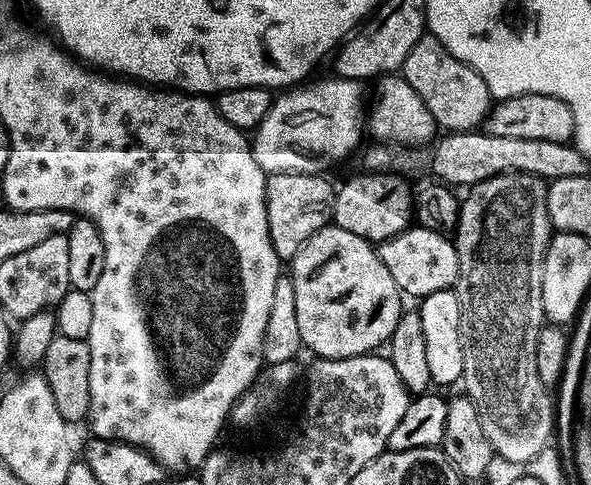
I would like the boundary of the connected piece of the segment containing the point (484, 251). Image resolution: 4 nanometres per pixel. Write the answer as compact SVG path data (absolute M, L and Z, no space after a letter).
M514 172L482 180L463 195L454 241L458 252L455 292L460 305L460 335L464 357L463 393L478 408L482 432L490 440L495 457L527 464L553 441L552 398L538 376L538 332L546 325L542 304L542 272L548 241L554 233L548 219L548 182L533 174Z

